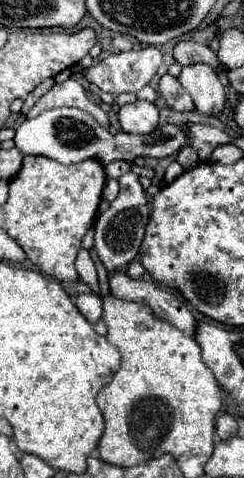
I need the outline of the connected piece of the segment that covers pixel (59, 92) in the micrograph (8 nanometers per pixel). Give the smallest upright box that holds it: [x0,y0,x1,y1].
[27,78,109,126]

